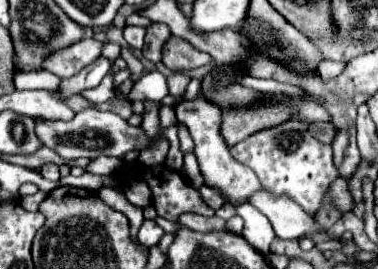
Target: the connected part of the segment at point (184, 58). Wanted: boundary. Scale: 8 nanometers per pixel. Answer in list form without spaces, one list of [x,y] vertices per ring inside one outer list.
[[[171,37],[169,43],[165,43],[161,61],[173,71],[187,71],[187,69],[197,69],[201,65],[207,65],[211,61],[211,55],[195,49],[185,39]]]

